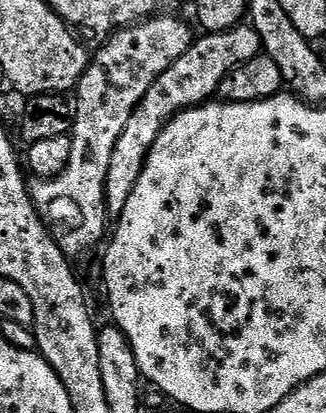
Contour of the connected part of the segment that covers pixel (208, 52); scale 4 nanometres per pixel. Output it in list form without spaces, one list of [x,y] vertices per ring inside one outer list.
[[[249,26],[232,28],[228,32],[212,32],[202,34],[190,45],[190,49],[144,94],[144,98],[134,108],[132,118],[128,118],[128,126],[124,126],[124,134],[120,134],[120,142],[116,142],[116,150],[112,150],[112,162],[108,166],[108,182],[106,183],[107,217],[117,220],[127,206],[128,198],[134,189],[134,183],[146,165],[146,155],[149,154],[156,138],[162,133],[162,127],[178,112],[207,103],[217,93],[220,82],[238,64],[256,58],[262,52],[262,43],[256,30]]]

